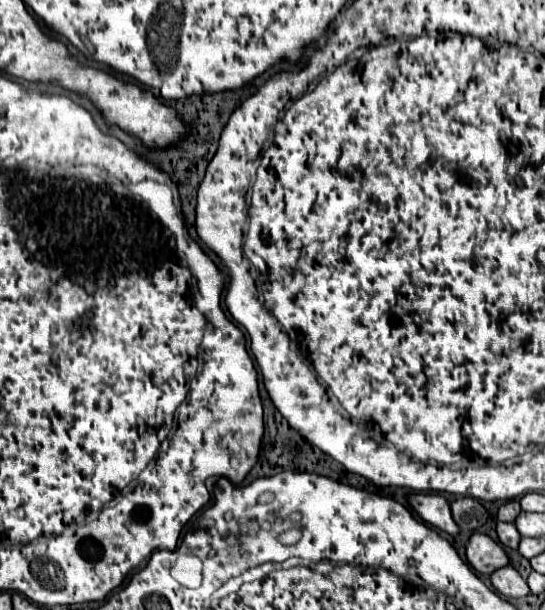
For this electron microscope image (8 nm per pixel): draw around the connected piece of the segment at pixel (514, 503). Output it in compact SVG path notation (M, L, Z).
M510 500L510 502L506 502L506 504L502 504L498 508L498 520L500 522L514 522L518 512L520 512L520 502L518 500Z

